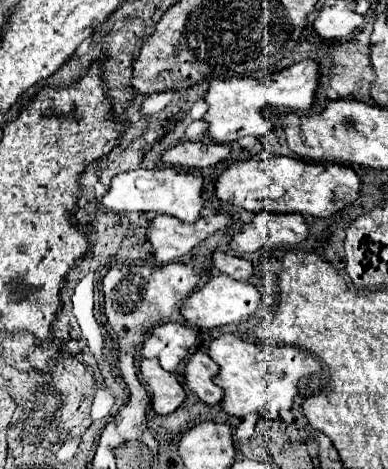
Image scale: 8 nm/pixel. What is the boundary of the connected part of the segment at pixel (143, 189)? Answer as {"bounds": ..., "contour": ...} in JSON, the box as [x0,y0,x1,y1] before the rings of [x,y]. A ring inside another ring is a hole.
{"bounds":[101,168,203,222],"contour":[[[139,168],[133,172],[123,172],[119,176],[113,176],[111,188],[103,196],[101,204],[113,212],[157,212],[175,216],[183,222],[195,222],[203,208],[201,192],[203,192],[203,176],[199,170]]]}

